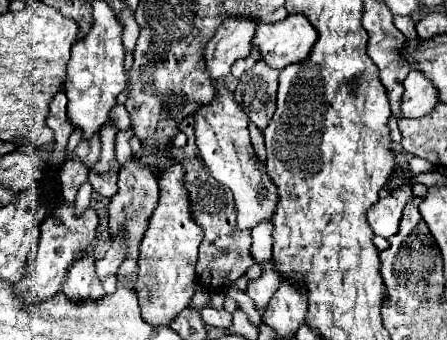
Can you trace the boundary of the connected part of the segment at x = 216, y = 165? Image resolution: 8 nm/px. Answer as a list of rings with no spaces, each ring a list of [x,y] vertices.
[[[217,88],[215,98],[209,104],[203,104],[195,110],[195,138],[197,148],[207,164],[211,176],[225,184],[233,196],[237,206],[237,228],[239,230],[251,230],[253,226],[261,224],[263,220],[271,218],[277,206],[277,188],[271,184],[267,174],[259,172],[259,160],[253,156],[253,148],[249,142],[247,132],[247,114],[241,110],[241,106],[235,102],[233,92],[227,88]]]

